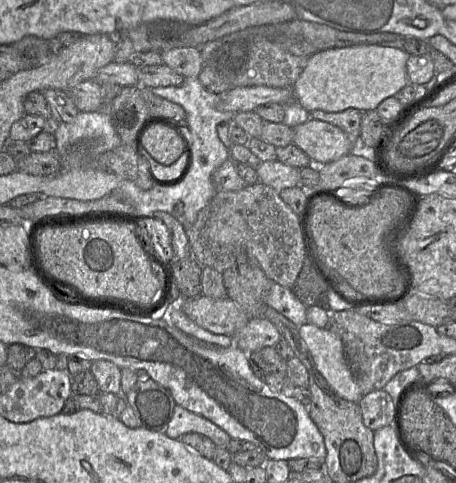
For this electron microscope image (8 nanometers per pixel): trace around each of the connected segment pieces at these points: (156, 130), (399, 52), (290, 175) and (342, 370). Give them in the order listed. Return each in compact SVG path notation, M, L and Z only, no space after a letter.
M161 123L152 124L142 136L146 152L158 163L169 166L185 152L185 146L175 129Z
M353 45L335 47L312 54L293 86L295 100L309 112L342 112L349 108L361 112L377 110L379 104L396 94L408 83L406 64L410 55L403 49L380 45Z
M276 160L261 162L256 172L258 181L279 193L286 188L301 186L299 170Z
M306 322L298 332L309 349L320 374L337 395L359 403L363 392L347 361L341 338L327 328Z

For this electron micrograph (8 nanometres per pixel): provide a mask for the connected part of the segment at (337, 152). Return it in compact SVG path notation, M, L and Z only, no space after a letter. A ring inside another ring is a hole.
M311 117L293 127L293 132L293 143L317 166L338 160L356 148L342 129Z

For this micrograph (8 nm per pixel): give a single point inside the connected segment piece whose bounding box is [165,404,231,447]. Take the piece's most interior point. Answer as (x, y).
(183, 421)

